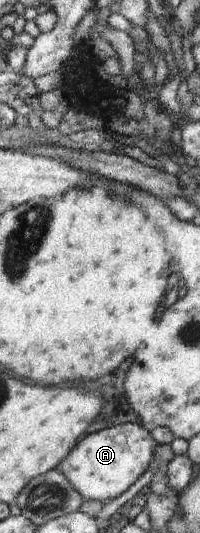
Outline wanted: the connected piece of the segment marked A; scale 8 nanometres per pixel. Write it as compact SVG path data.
M137 422L101 429L78 442L57 468L86 500L111 501L131 488L141 474L153 467L158 444L151 430L151 426Z

